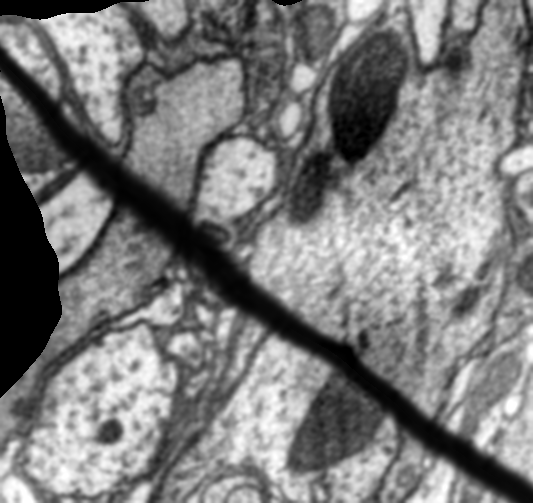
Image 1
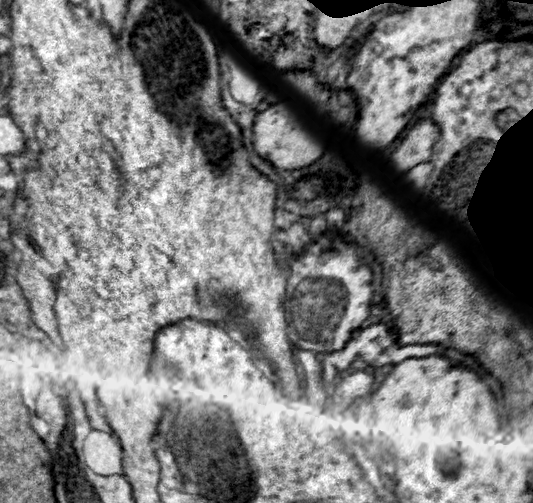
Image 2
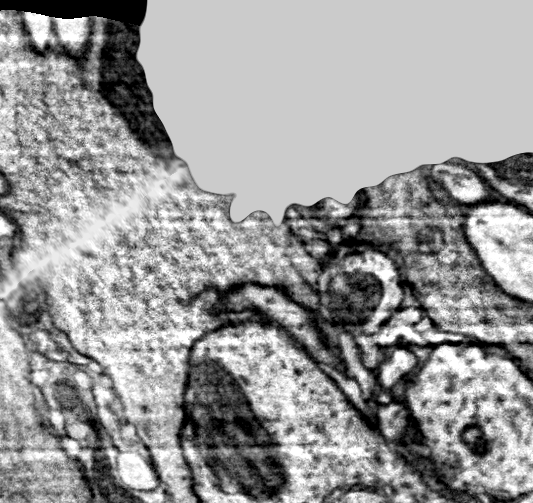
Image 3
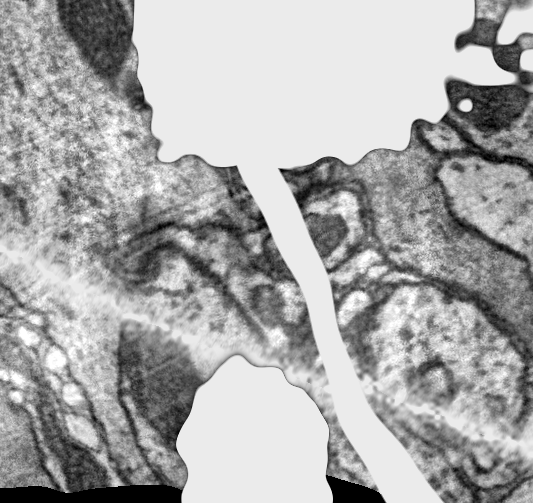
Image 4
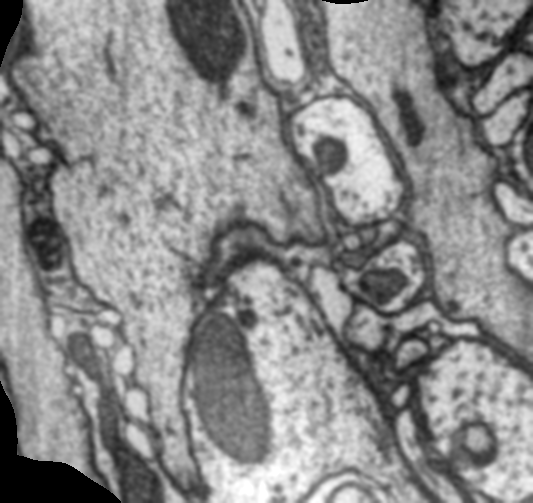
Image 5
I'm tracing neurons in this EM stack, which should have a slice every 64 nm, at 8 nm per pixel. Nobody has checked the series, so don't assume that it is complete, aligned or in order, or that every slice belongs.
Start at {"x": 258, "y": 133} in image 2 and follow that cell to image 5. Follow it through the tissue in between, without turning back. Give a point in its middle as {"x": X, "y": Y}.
{"x": 335, "y": 135}

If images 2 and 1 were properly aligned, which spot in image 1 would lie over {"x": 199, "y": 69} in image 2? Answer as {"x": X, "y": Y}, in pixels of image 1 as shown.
{"x": 339, "y": 90}

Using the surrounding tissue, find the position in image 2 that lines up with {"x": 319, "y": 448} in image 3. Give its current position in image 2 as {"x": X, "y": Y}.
{"x": 288, "y": 457}

